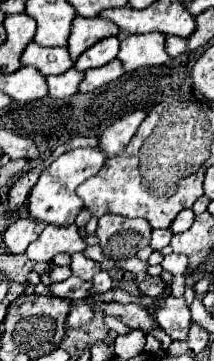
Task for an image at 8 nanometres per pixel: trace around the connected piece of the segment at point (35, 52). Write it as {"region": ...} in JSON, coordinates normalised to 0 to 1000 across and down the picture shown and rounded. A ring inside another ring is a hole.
{"region":[[[145,114],[98,152],[98,180],[154,180],[220,213],[304,202],[341,186],[341,169],[322,158],[313,130],[192,130]]]}

